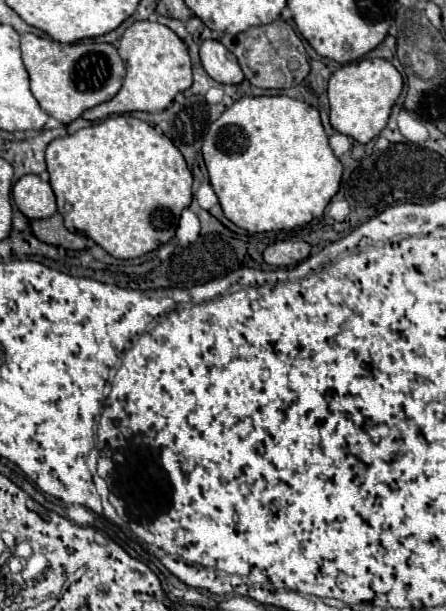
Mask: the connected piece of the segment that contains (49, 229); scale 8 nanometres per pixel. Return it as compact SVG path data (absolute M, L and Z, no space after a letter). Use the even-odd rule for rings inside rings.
M56 213L48 219L32 221L30 227L32 227L32 233L48 245L56 245L56 247L64 247L64 249L86 249L88 239L82 233L70 233L64 227L60 213Z

